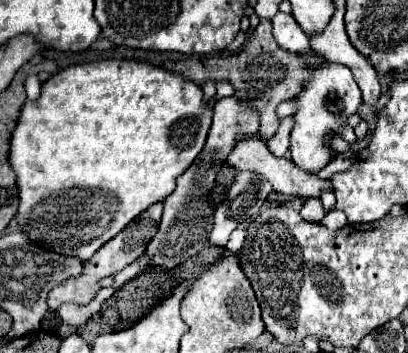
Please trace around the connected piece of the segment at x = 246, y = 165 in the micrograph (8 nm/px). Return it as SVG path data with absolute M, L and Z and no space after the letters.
M253 137L253 139L241 139L241 141L235 145L235 149L231 151L231 155L229 155L229 159L227 159L227 165L235 167L237 171L239 171L239 169L241 169L241 171L255 171L257 175L265 177L265 179L273 185L273 189L275 189L277 193L283 193L283 195L297 195L297 197L309 199L309 197L321 197L321 191L325 191L325 189L333 189L333 185L329 183L329 179L319 179L317 175L311 175L311 173L301 171L295 163L291 163L291 159L275 157L275 155L267 149L265 141L263 141L263 139L255 139L255 137Z

